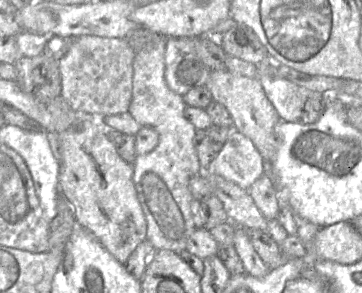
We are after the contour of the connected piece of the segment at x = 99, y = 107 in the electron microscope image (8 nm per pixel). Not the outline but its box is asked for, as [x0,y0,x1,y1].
[58,35,135,116]

